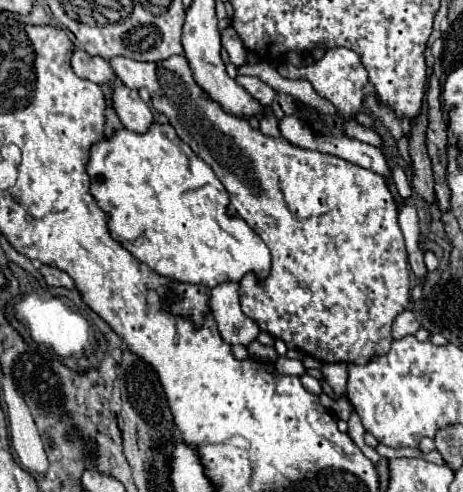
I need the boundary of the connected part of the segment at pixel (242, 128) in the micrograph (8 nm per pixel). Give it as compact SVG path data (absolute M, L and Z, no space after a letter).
M172 55L170 59L158 61L158 63L140 63L128 57L114 57L110 59L110 65L116 73L116 77L130 89L142 89L146 87L152 95L152 105L158 113L164 113L170 119L170 125L176 129L178 137L194 151L196 157L200 157L204 163L210 165L210 169L214 171L214 175L220 179L220 183L226 187L226 191L230 193L230 205L232 209L260 235L260 239L268 245L270 253L272 253L272 271L270 277L264 279L262 283L258 283L254 277L246 275L242 279L242 287L240 287L240 299L242 299L242 311L246 317L250 317L252 321L258 323L258 327L266 333L270 333L274 339L282 339L286 343L288 349L296 349L300 353L306 353L314 359L318 359L320 363L356 363L356 365L366 365L372 357L376 355L386 355L390 345L392 345L392 321L396 319L396 315L400 315L410 301L410 281L408 281L408 259L406 259L406 245L404 245L404 237L400 237L400 227L396 221L396 201L384 181L384 177L358 167L354 163L348 163L340 157L328 155L328 153L320 153L320 151L310 151L310 149L302 149L296 147L292 143L288 143L282 137L268 137L262 135L260 129L254 129L248 119L244 117L236 117L226 113L214 99L210 99L194 81L188 59L184 55Z

